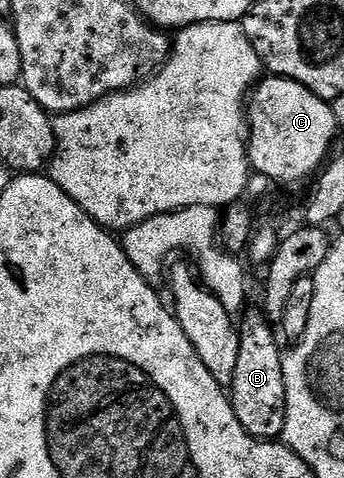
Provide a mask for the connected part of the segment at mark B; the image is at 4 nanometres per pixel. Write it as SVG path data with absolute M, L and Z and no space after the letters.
M264 312L248 313L244 314L245 322L239 325L241 346L231 386L231 400L235 415L245 430L258 441L271 441L281 437L285 426L287 391L283 383L283 349L277 346L278 334Z

